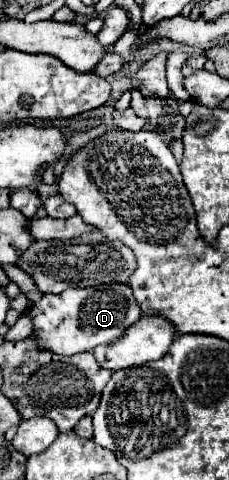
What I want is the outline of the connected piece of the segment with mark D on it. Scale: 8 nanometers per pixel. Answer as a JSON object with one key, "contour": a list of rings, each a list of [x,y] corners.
{"contour":[[[100,284],[94,288],[68,288],[62,294],[44,294],[28,312],[34,318],[34,332],[40,338],[40,346],[68,356],[116,340],[142,314],[128,284]]]}

